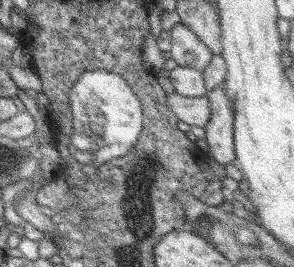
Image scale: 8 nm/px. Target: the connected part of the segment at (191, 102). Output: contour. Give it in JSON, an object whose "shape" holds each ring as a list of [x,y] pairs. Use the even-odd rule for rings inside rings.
{"shape":[[[177,93],[166,95],[168,109],[179,122],[203,128],[209,119],[209,104],[205,96],[187,98]]]}

